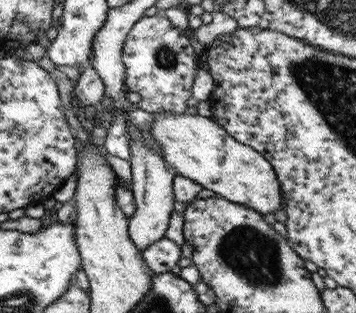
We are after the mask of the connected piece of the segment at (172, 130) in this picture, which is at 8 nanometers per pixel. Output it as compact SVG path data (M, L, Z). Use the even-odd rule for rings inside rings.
M165 111L165 113L155 113L154 116L155 119L150 123L150 136L161 146L164 161L177 172L177 175L185 176L185 178L197 182L202 188L212 190L221 198L245 205L263 215L275 214L275 211L279 209L285 210L277 174L275 174L271 162L257 153L257 150L237 142L217 122L209 117L203 117L199 113L177 114Z

